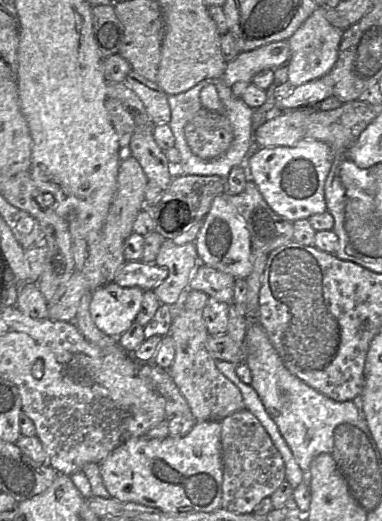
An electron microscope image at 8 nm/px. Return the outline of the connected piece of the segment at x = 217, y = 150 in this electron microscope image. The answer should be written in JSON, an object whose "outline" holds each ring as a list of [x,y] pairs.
{"outline":[[[201,108],[187,122],[184,134],[191,152],[203,160],[223,155],[233,141],[233,129],[225,115]]]}

